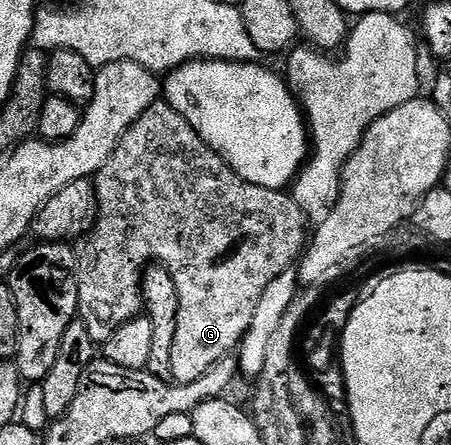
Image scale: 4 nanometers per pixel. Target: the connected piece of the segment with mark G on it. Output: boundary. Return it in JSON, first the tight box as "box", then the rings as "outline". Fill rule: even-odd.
{"box":[78,101,310,383],"outline":[[[158,101],[154,105],[150,105],[150,109],[146,109],[146,113],[142,113],[142,117],[138,117],[138,121],[134,121],[134,125],[130,125],[128,132],[122,137],[122,141],[114,149],[114,153],[106,161],[106,165],[94,177],[96,185],[96,223],[87,232],[84,243],[84,255],[79,256],[78,259],[78,274],[80,277],[80,310],[78,317],[86,325],[86,329],[90,329],[90,337],[97,345],[104,344],[123,323],[128,323],[130,320],[137,318],[142,311],[142,280],[144,272],[149,264],[153,263],[165,267],[167,271],[174,277],[174,285],[178,289],[178,321],[176,322],[176,332],[174,333],[174,357],[172,358],[172,379],[177,383],[189,383],[190,381],[198,381],[198,377],[202,377],[206,373],[206,369],[210,369],[210,365],[217,363],[222,357],[233,354],[239,348],[240,343],[244,339],[247,330],[250,329],[250,323],[254,318],[254,311],[258,306],[258,301],[262,298],[262,293],[265,292],[267,285],[274,278],[278,277],[284,270],[291,268],[293,264],[301,258],[302,252],[306,247],[306,240],[310,235],[310,227],[308,231],[309,220],[306,218],[304,212],[300,210],[299,206],[295,203],[291,194],[284,191],[275,191],[274,189],[262,189],[262,185],[250,185],[250,181],[246,181],[242,177],[238,177],[238,173],[234,173],[234,169],[230,169],[230,165],[220,155],[215,155],[210,148],[208,148],[202,141],[202,137],[198,137],[198,133],[186,121],[186,117],[182,117],[182,113],[175,111],[172,106],[166,102]]]}

